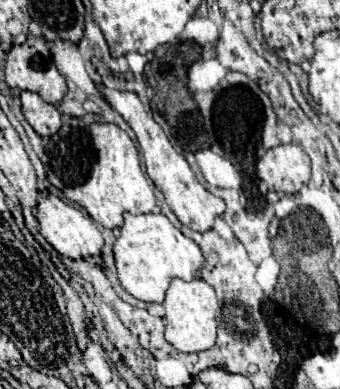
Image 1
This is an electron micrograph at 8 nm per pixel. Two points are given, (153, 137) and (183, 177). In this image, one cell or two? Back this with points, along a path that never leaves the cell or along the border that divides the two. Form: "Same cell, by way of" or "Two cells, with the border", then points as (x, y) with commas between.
Same cell, by way of (164, 159)

